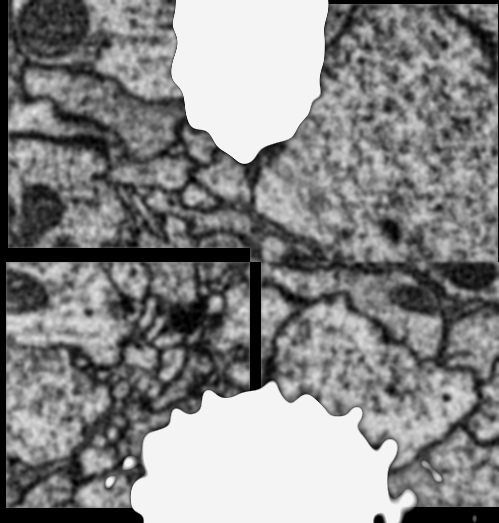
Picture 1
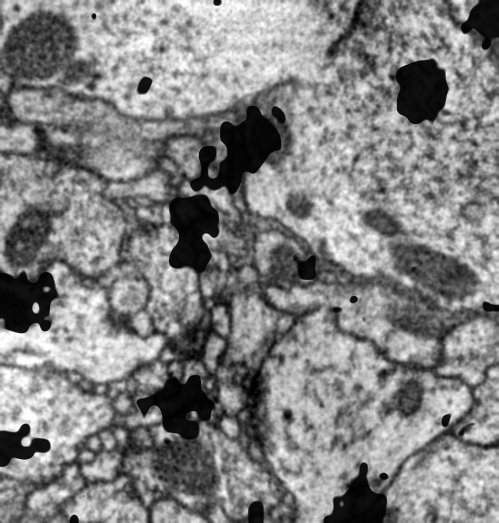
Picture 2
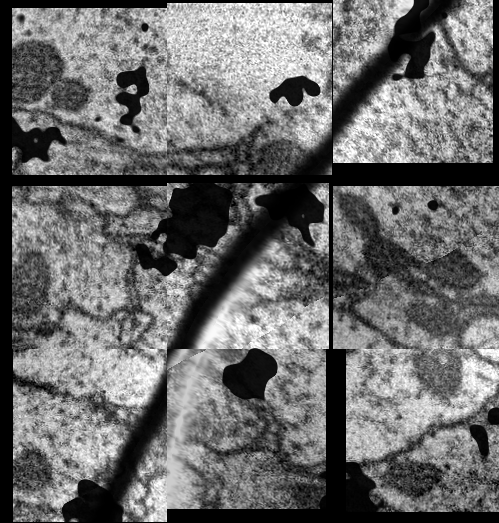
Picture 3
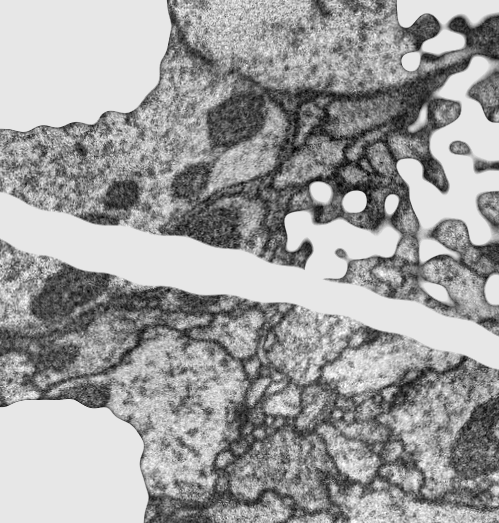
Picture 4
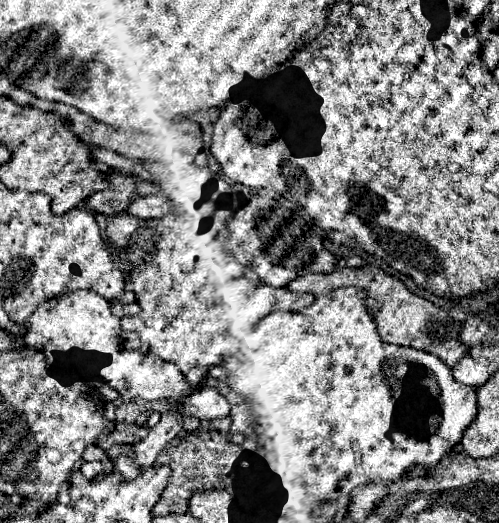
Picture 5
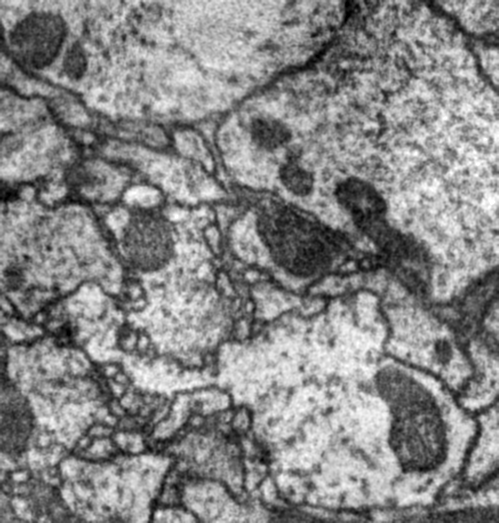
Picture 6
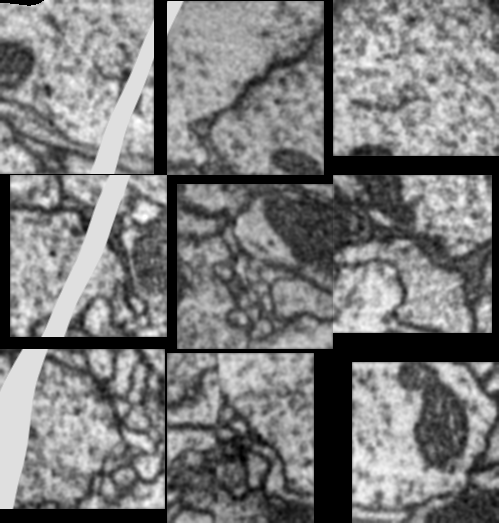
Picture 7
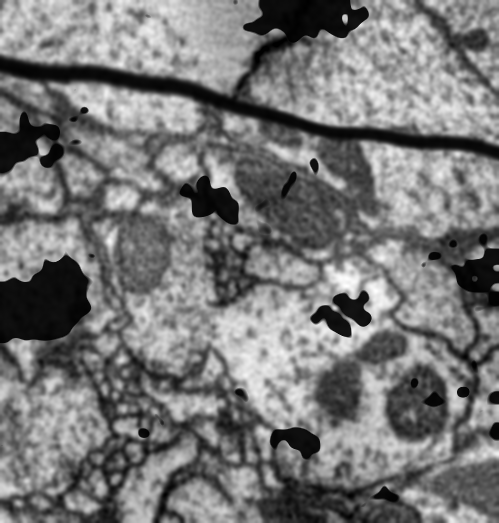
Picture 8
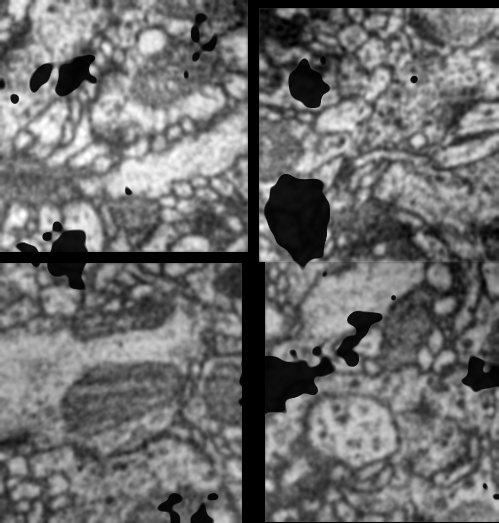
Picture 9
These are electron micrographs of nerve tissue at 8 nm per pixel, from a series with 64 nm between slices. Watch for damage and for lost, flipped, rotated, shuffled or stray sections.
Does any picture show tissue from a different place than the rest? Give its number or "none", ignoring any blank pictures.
9

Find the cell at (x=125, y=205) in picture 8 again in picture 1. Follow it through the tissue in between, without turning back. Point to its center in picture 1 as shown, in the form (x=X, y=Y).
(x=196, y=196)

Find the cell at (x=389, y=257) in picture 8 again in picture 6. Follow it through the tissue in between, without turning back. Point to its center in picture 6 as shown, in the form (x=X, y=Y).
(x=419, y=339)

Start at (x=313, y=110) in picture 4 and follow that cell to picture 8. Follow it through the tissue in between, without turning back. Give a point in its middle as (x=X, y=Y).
(x=180, y=162)

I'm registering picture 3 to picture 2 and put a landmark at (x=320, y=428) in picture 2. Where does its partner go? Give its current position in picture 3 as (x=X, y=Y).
(x=314, y=369)

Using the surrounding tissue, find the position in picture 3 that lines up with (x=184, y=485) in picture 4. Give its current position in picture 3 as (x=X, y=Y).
(x=311, y=449)

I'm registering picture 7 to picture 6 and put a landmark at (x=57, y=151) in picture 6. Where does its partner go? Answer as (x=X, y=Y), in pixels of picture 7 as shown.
(x=34, y=166)

